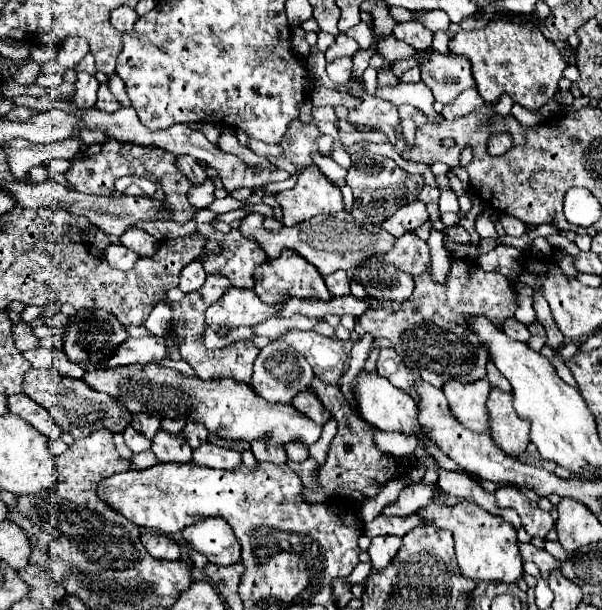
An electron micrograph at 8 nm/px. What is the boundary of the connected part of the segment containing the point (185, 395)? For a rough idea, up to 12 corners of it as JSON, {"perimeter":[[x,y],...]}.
{"perimeter":[[164,365],[88,371],[132,415],[202,423],[228,441],[320,439],[250,385]]}

